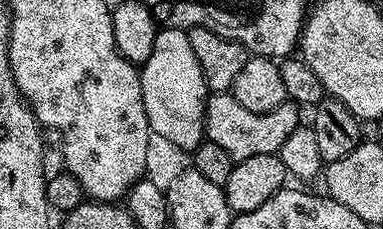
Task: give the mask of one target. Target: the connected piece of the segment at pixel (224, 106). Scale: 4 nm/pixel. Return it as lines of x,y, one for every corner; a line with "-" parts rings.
229,91
211,93
203,116
203,132
206,140
217,143
217,147
222,147
225,155
229,155
232,162
236,163
250,159
253,155
278,154
281,143
285,143
285,139
289,139
289,135
293,135
293,131
300,128
299,113
300,106
290,99
273,111
258,113
245,111
245,107
241,107
241,103
237,103
237,99

